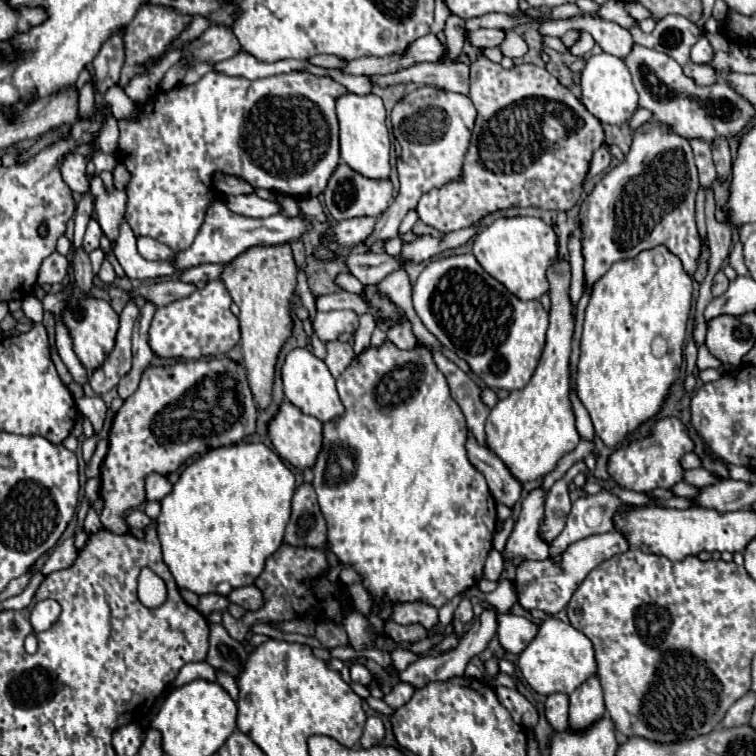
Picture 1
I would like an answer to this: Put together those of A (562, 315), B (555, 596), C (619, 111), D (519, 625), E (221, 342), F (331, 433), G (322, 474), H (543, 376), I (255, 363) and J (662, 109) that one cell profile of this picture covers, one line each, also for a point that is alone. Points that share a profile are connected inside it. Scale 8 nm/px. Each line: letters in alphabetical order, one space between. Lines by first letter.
A H
B
C
D
E
F G
I
J

